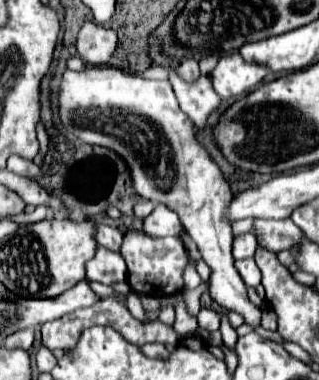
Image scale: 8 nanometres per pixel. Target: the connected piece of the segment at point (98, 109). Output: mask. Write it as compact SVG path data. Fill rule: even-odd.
M87 64L85 70L81 72L65 70L59 84L59 120L65 126L65 130L71 132L83 144L111 148L117 156L123 156L123 162L127 164L127 168L131 168L133 188L141 198L151 200L155 204L165 204L167 208L177 212L183 228L197 242L203 260L211 268L209 280L211 298L221 308L243 314L249 326L257 326L261 322L261 310L251 304L247 296L247 286L233 266L231 224L223 220L227 204L233 198L229 180L225 180L221 168L211 160L209 152L197 140L195 124L191 124L191 118L185 116L185 112L181 112L177 98L173 98L173 88L169 80L149 80L143 76L127 74L113 66Z

